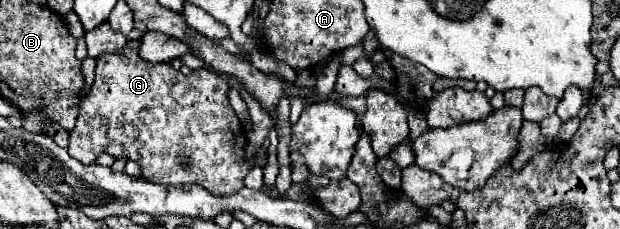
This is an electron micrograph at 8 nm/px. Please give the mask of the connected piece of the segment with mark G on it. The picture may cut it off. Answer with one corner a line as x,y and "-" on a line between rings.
132,39
122,51
102,53
96,59
96,79
80,103
76,127
70,131
68,153
82,163
94,163
100,153
132,159
140,163
142,177
150,183
196,183
210,193
230,195
244,187
244,177
250,171
244,163
244,135
244,127
228,103
228,85
218,75
194,69
192,75
186,77
170,63
142,61
142,57
138,57
138,39

